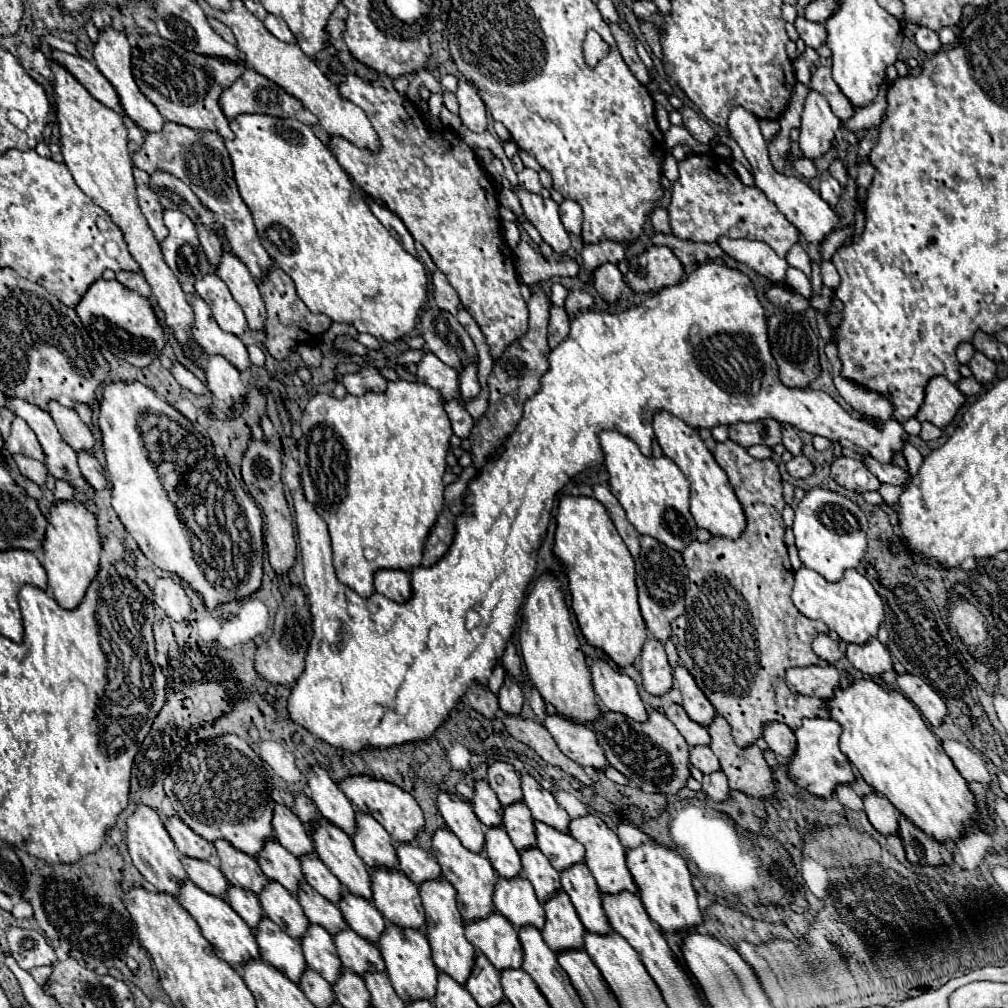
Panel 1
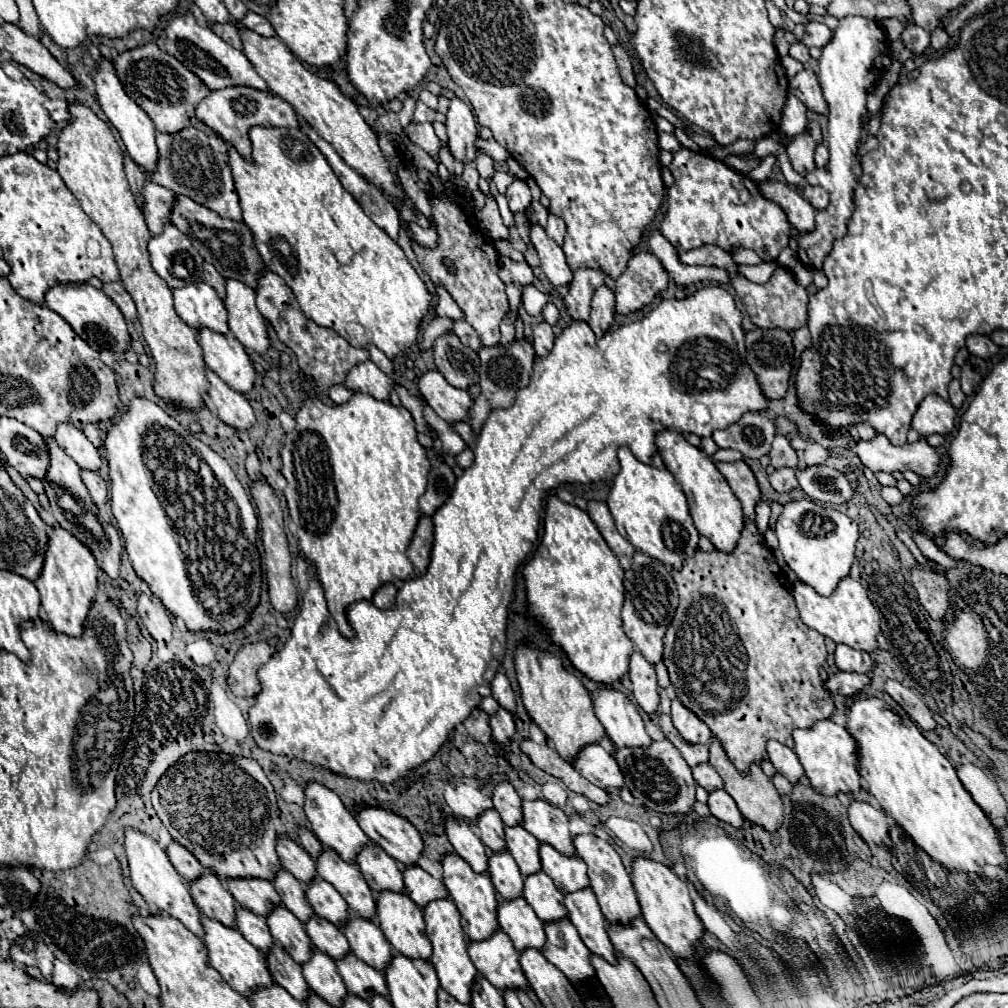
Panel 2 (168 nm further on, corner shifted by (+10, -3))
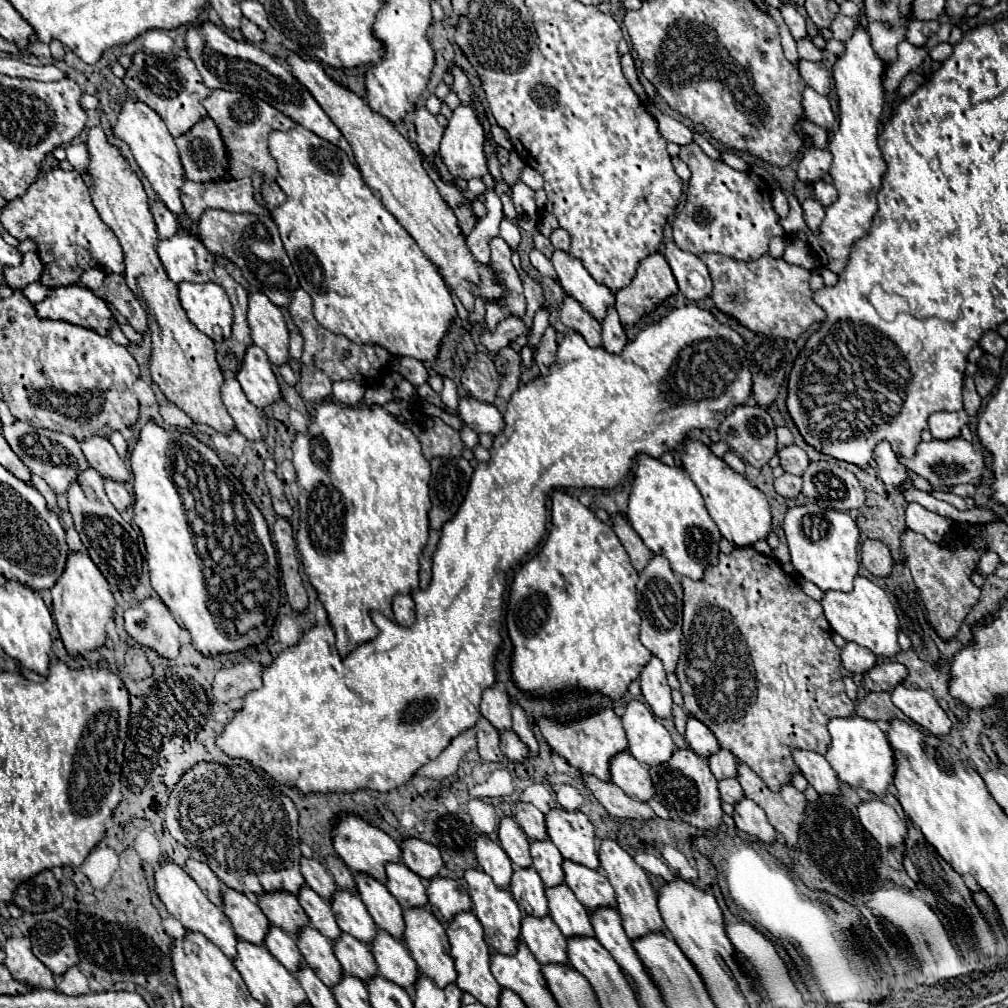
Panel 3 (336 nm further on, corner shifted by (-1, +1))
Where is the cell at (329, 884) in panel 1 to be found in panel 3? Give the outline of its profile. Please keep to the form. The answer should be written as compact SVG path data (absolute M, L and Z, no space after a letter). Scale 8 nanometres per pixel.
M338 890L334 894L332 910L334 910L336 922L342 928L342 932L354 936L356 940L360 940L368 946L374 942L378 926L374 924L372 916L368 914L366 906L362 904L362 900L358 896L352 896L350 892Z

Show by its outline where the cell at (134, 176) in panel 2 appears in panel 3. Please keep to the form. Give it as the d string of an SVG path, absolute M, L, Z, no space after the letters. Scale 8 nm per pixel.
M160 200L154 202L152 216L154 216L154 222L156 222L156 230L158 230L160 240L172 238L178 232L178 220L176 220L176 216L172 212L168 212L168 208Z

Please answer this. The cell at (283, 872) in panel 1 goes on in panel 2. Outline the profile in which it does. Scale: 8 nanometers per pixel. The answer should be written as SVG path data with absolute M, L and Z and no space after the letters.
M277 870L275 878L271 880L273 888L277 890L277 894L281 896L283 906L287 906L301 922L309 920L309 912L313 912L313 908L309 906L309 902L305 900L305 890L303 884L287 870Z

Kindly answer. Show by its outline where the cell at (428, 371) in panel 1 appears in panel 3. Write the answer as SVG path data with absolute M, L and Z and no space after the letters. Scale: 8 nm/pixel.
M462 398L458 406L458 416L476 434L498 436L504 430L504 416L492 404L480 404L472 398Z

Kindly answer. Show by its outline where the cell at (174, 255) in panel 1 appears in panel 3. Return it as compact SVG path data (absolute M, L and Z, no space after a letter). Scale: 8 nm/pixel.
M178 228L178 234L158 242L158 256L172 282L208 282L214 268L214 256L190 232Z

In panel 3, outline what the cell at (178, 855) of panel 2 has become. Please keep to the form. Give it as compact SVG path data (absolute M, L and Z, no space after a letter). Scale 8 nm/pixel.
M190 858L186 862L186 874L190 874L194 878L194 882L200 886L200 890L208 896L208 900L212 904L222 908L222 884L216 878L216 874L204 862Z

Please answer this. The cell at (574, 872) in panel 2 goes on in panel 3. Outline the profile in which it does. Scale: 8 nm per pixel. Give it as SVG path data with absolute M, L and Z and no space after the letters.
M564 860L564 874L568 888L576 894L588 912L598 908L616 908L614 888L602 872Z

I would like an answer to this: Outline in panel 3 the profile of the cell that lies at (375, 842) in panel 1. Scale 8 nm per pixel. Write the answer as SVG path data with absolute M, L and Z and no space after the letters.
M402 862L398 864L388 864L386 866L386 888L390 894L398 900L398 904L408 910L408 908L424 908L428 906L428 896L426 896L426 886L420 876L416 876L408 866Z

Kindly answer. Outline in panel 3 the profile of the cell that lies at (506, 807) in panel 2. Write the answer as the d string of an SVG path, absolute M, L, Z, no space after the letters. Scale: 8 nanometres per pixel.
M518 802L516 804L516 820L518 820L520 828L526 832L526 836L530 838L530 842L546 840L548 838L544 814L534 804Z

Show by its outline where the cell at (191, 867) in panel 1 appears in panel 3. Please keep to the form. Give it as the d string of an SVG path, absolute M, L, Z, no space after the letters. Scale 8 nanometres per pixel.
M232 888L224 890L224 914L230 918L236 936L250 944L262 946L268 934L270 922L260 910L258 904L250 902L242 892L232 892Z

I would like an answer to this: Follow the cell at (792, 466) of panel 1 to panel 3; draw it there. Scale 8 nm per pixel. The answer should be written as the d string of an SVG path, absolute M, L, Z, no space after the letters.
M782 474L780 478L774 480L774 488L784 498L796 498L800 494L800 488L802 488L802 478L792 476L792 474Z

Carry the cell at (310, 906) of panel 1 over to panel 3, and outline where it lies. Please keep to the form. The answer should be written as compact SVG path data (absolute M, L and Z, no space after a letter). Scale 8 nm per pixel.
M342 934L334 942L334 954L344 968L344 974L348 974L348 976L356 976L362 982L368 982L368 980L372 980L372 976L378 974L376 960L374 960L370 948L362 942L358 942L356 938L352 938L350 934Z

